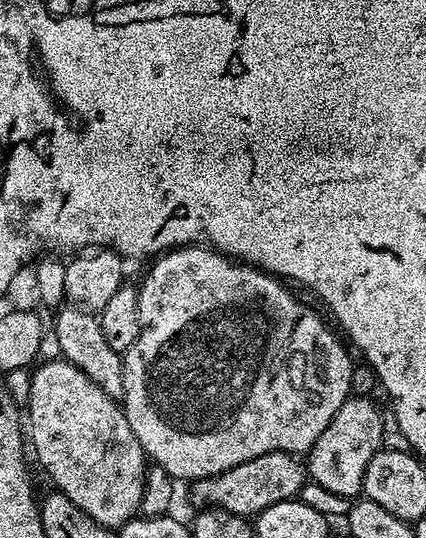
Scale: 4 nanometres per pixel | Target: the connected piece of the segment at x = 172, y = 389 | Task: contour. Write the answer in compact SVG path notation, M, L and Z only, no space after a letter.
M207 245L181 246L161 253L151 266L152 271L145 276L144 283L139 283L138 286L140 292L138 340L134 340L134 344L122 356L124 360L124 397L122 399L124 415L134 431L134 436L138 436L138 444L142 444L145 455L155 465L161 466L174 480L209 478L226 472L238 464L246 464L246 460L254 460L254 456L266 456L270 452L279 450L293 456L307 455L312 445L318 440L318 436L326 432L326 424L334 420L334 412L338 412L338 408L342 408L344 401L352 394L350 376L354 358L348 355L349 347L345 339L331 325L328 327L306 303L299 302L284 287L287 285L276 275L267 274L257 266L250 266L239 260L233 261L227 254L221 254L219 250L211 249Z

